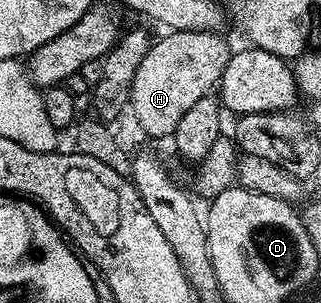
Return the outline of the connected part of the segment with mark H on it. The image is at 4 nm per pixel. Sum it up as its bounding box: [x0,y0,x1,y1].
[129,30,233,139]

